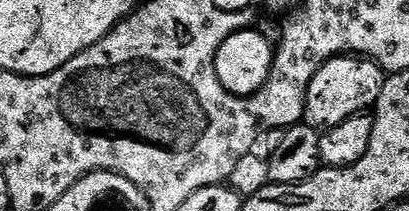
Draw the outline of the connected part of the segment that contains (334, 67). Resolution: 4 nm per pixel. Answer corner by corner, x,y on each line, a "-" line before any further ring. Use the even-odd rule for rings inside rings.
336,55
333,59
328,59
319,69
319,73
311,77
304,122
320,133
335,129
335,125
341,125
343,121
347,121
347,117
366,114
376,107
386,78
386,72
381,70
381,66
374,59
360,55

